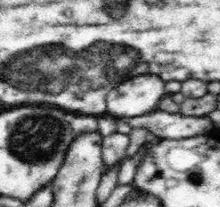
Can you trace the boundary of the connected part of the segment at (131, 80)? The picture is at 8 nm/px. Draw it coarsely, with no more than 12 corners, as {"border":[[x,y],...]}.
{"border":[[153,74],[126,78],[106,96],[118,121],[153,113],[167,95]]}

